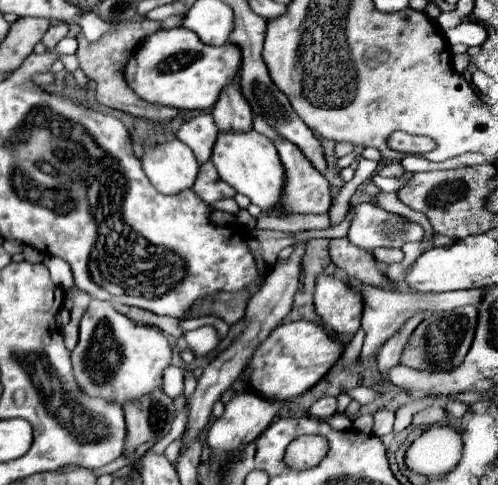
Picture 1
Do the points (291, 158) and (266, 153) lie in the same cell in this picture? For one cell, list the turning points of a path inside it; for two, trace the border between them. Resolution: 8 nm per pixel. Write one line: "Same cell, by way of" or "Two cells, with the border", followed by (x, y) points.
Two cells, with the border (253, 129), (272, 141), (284, 165), (286, 171), (286, 185), (283, 193), (282, 207), (284, 212)

